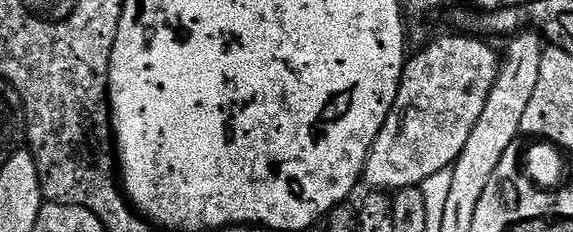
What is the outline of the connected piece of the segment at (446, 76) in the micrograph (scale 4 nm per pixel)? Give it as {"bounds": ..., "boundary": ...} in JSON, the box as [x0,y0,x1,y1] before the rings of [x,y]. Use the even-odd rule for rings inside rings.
{"bounds":[362,36,500,192],"boundary":[[[459,36],[463,38],[439,38],[431,42],[420,54],[406,59],[403,75],[399,81],[397,100],[373,144],[363,169],[362,181],[371,185],[375,192],[394,192],[406,186],[422,187],[429,176],[437,172],[451,170],[461,156],[461,148],[469,141],[473,127],[481,112],[485,112],[485,100],[499,75],[500,51],[490,46],[490,41],[479,36]]]}

